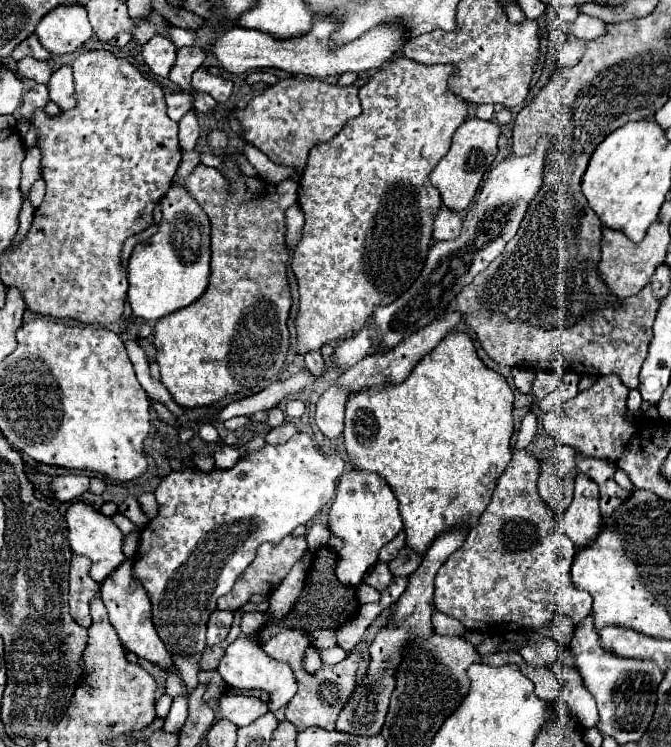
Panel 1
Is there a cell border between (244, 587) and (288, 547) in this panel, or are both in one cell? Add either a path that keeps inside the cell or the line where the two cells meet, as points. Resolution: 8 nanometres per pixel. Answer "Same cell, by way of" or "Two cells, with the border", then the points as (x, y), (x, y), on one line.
Same cell, by way of (253, 583)

